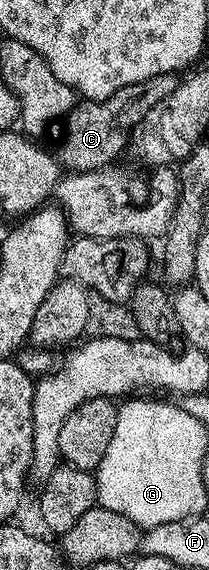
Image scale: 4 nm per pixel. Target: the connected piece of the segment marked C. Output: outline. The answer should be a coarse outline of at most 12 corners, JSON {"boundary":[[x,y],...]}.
{"boundary":[[157,75],[67,114],[57,160],[87,173],[112,164],[179,86]]}

